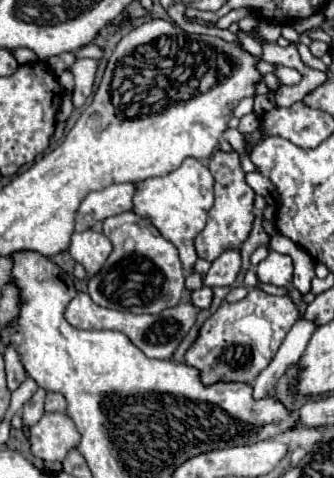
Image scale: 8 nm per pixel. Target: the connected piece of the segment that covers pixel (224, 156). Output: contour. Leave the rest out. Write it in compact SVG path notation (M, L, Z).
M218 150L210 160L210 172L214 176L214 206L208 212L206 228L196 236L196 252L200 258L212 262L226 250L238 250L250 234L250 212L254 210L254 190L244 180L238 154Z

